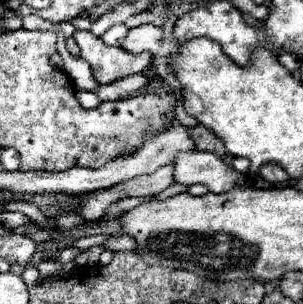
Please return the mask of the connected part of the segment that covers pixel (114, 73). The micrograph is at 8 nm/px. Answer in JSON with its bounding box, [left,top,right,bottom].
[74,30,152,84]

